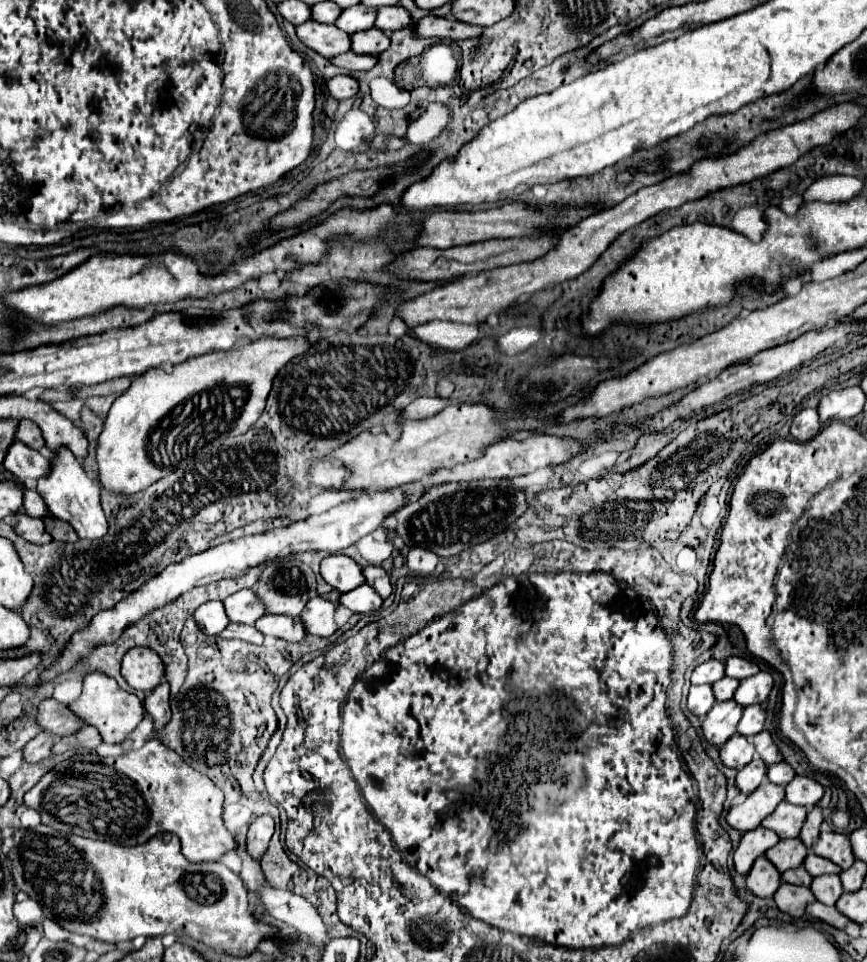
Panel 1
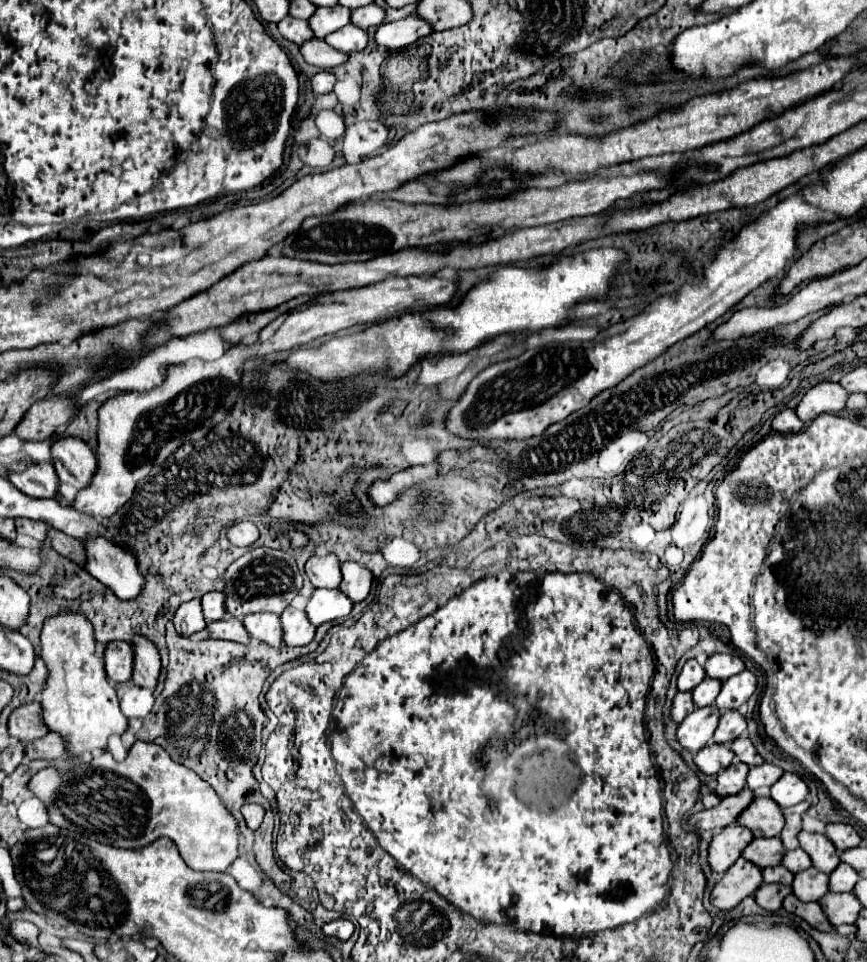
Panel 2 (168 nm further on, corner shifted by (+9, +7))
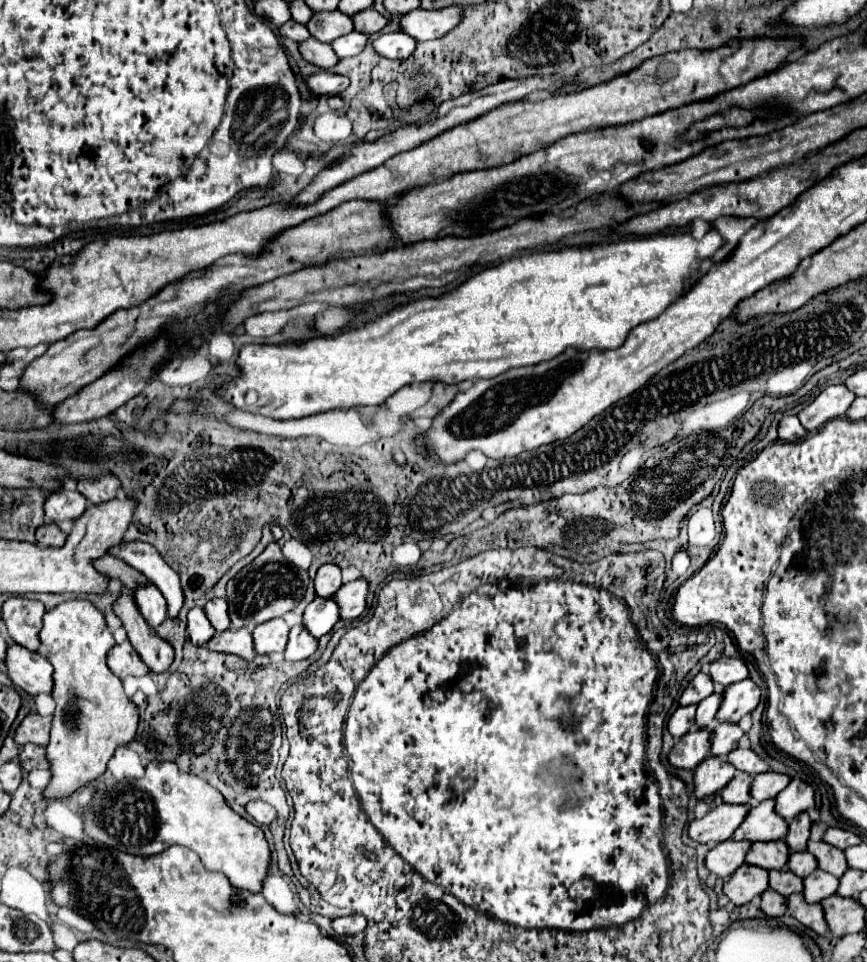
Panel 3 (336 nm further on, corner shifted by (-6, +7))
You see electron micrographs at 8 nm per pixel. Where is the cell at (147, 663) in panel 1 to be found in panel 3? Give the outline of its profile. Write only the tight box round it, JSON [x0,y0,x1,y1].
[108,640,150,680]

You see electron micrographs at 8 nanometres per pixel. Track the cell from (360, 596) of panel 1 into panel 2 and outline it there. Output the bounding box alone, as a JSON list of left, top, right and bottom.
[305,588,353,628]

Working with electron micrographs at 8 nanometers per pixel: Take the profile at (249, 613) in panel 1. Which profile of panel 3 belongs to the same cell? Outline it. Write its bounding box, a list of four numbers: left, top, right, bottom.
[204,598,230,632]

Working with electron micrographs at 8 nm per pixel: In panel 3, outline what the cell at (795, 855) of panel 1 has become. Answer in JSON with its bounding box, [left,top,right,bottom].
[746,840,790,870]

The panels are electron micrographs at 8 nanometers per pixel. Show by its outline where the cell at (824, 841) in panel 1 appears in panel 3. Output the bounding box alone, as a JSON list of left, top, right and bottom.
[808,840,848,878]

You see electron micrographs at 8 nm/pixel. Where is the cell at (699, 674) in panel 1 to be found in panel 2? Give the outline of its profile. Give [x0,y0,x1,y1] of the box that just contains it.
[677,660,705,692]

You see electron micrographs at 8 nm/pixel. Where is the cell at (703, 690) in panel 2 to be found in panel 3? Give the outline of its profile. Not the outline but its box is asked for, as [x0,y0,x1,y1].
[696,692,722,728]

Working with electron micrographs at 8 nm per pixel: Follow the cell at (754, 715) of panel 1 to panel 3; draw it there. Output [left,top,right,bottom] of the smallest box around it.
[712,722,744,756]

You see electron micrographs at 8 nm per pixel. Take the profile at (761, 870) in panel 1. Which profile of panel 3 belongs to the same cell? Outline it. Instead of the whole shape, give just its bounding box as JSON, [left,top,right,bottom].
[724,864,768,906]

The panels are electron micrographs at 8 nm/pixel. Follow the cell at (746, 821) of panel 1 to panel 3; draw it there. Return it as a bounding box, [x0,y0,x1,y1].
[688,804,750,844]

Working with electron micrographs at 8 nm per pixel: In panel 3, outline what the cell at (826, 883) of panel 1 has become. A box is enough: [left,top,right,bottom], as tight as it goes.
[804,870,838,902]

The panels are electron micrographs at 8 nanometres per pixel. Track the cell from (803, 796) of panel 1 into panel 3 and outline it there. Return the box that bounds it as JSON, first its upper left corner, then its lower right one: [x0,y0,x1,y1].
[776,778,814,822]

